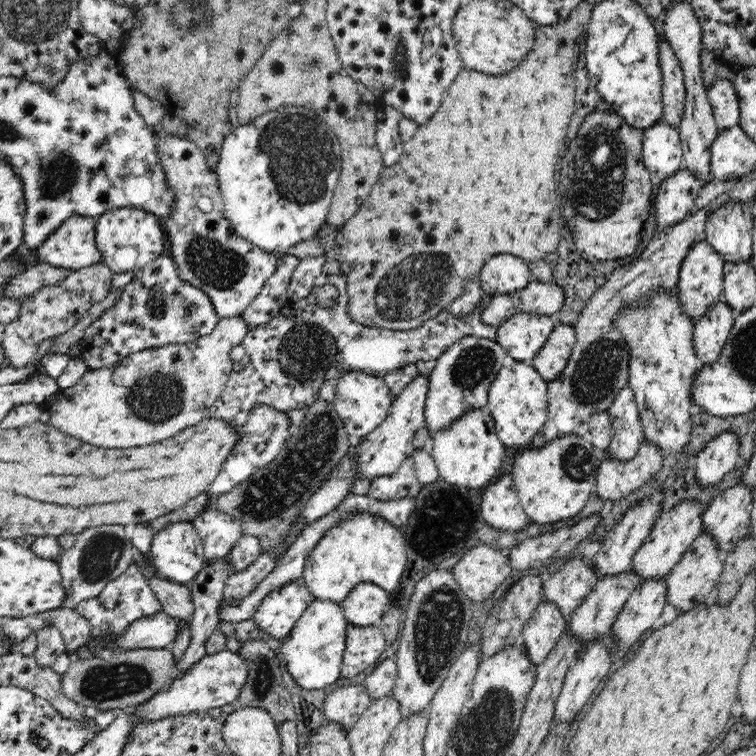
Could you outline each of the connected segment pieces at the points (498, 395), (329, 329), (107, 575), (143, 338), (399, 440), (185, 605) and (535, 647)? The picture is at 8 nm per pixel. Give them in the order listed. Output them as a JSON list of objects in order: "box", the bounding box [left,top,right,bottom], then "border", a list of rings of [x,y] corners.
[{"box":[486,360,548,448],"border":[[[510,360],[500,369],[496,380],[490,384],[486,409],[495,424],[496,434],[508,448],[532,448],[532,439],[542,432],[548,418],[548,383],[532,363]]]},{"box":[209,274,497,426],"border":[[[322,274],[316,287],[332,285],[338,290],[337,302],[330,308],[321,308],[314,294],[299,302],[290,301],[270,322],[249,330],[241,345],[245,348],[242,360],[233,363],[224,392],[209,409],[214,418],[221,418],[234,426],[247,421],[256,404],[265,404],[280,412],[307,410],[318,400],[318,392],[326,380],[340,380],[347,372],[362,372],[369,376],[386,378],[390,372],[422,360],[428,364],[461,338],[476,336],[497,340],[497,328],[481,322],[481,313],[490,301],[486,294],[474,314],[464,318],[453,316],[448,310],[428,320],[420,328],[407,331],[367,327],[353,322],[348,316],[347,283],[343,276]]]},{"box":[58,525,137,609],"border":[[[104,525],[88,528],[76,535],[76,543],[66,549],[58,558],[61,584],[64,587],[64,599],[60,607],[75,609],[83,600],[97,597],[104,587],[118,578],[133,562],[137,553],[130,538],[126,536],[126,528],[121,525]]]},{"box":[79,255,220,369],"border":[[[163,255],[136,271],[116,303],[85,329],[79,340],[79,356],[88,368],[109,369],[135,352],[194,342],[211,333],[218,322],[220,318],[210,297],[180,279],[174,259]]]},{"box":[350,376,428,481],"border":[[[418,376],[393,400],[386,420],[351,448],[350,457],[354,461],[352,475],[356,480],[368,478],[373,481],[376,477],[394,474],[402,466],[406,456],[413,452],[415,448],[412,445],[412,438],[415,432],[424,426],[424,400],[428,384],[427,378]]]},{"box":[149,575,195,664],"border":[[[159,575],[149,580],[149,585],[160,601],[160,610],[176,619],[176,623],[178,623],[176,638],[170,645],[174,662],[178,664],[190,646],[193,633],[191,622],[195,606],[191,599],[190,589]]]},{"box":[520,603,567,666],"border":[[[540,603],[534,611],[532,618],[524,625],[521,632],[520,643],[524,644],[526,655],[530,663],[538,666],[544,662],[544,659],[554,650],[556,643],[561,639],[566,629],[567,617],[562,616],[560,609],[554,603]]]}]

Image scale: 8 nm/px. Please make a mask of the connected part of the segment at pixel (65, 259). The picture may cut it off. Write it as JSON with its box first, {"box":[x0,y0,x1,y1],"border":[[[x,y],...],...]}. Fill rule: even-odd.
{"box":[35,215,102,271],"border":[[[74,215],[67,218],[40,249],[35,250],[41,263],[70,271],[102,264],[96,245],[96,218]]]}

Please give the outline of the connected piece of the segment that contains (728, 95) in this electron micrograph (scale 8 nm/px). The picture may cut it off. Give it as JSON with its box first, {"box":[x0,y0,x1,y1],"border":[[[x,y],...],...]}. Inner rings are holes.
{"box":[707,79,739,130],"border":[[[718,79],[707,90],[707,95],[720,130],[739,124],[739,96],[730,80]]]}

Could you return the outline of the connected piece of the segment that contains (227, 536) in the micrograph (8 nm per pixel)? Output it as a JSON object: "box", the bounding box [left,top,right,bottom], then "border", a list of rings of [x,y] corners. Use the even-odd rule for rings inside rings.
{"box":[193,508,243,562],"border":[[[208,508],[193,524],[203,542],[205,558],[210,562],[226,556],[243,535],[241,524],[230,514]]]}

